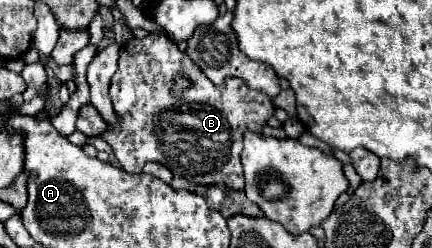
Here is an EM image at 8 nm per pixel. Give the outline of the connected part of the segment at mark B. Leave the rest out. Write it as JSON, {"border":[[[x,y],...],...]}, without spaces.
{"border":[[[152,32],[142,40],[132,38],[122,46],[120,66],[110,84],[110,98],[116,114],[120,116],[120,126],[106,130],[102,138],[112,146],[116,160],[126,172],[140,174],[142,164],[154,160],[164,164],[174,176],[206,186],[226,184],[232,190],[244,188],[240,162],[244,132],[262,132],[276,110],[268,94],[250,88],[244,80],[232,78],[216,86],[184,52],[176,48],[176,44],[168,44],[168,40],[164,40],[158,32]]]}

